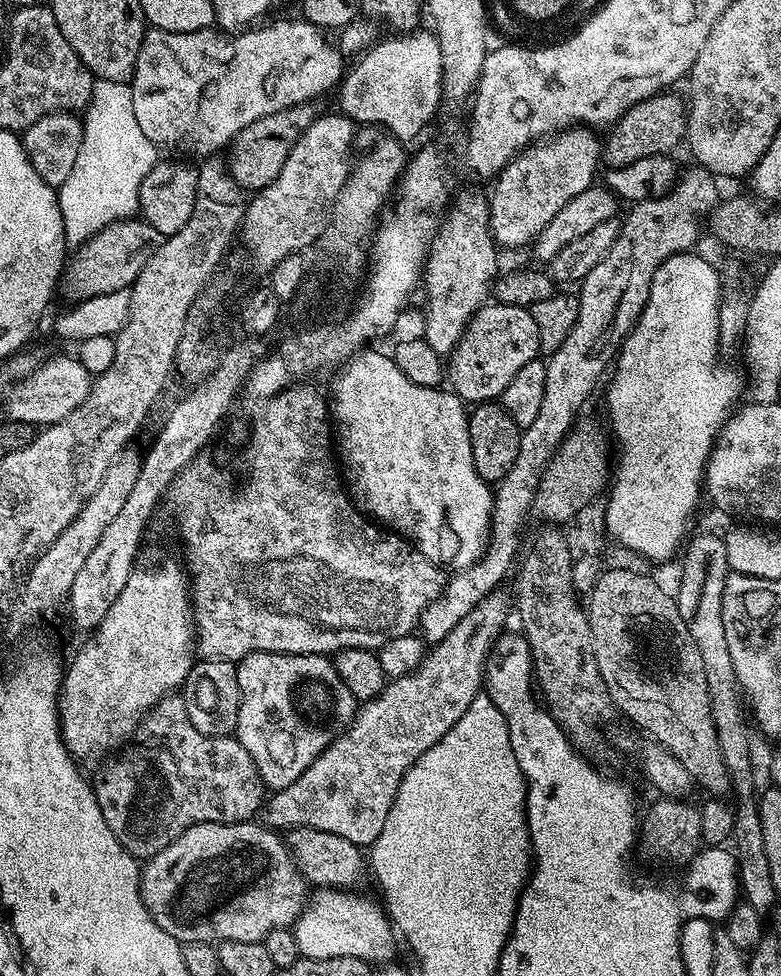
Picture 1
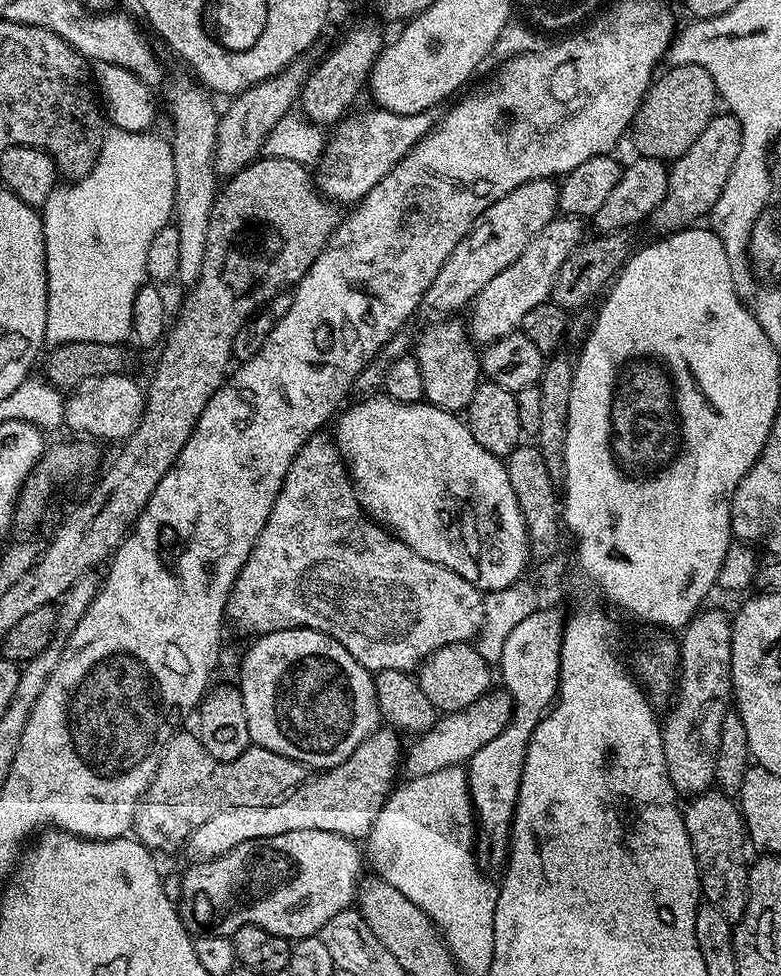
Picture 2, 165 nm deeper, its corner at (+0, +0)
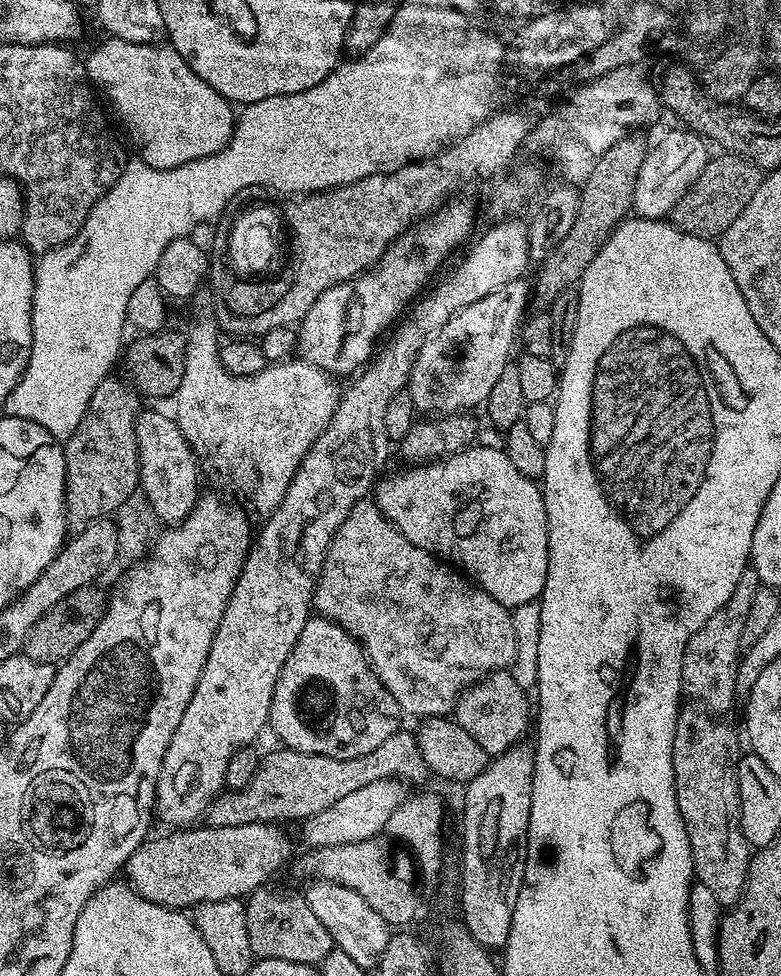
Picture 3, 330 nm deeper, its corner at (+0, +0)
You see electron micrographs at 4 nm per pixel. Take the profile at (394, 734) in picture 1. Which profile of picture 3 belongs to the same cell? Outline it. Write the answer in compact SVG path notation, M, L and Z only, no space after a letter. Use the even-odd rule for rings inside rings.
M279 823L200 827L172 830L169 836L157 840L145 839L130 854L126 880L139 896L177 910L188 910L202 902L247 898L271 881L268 879L292 852L292 844Z

